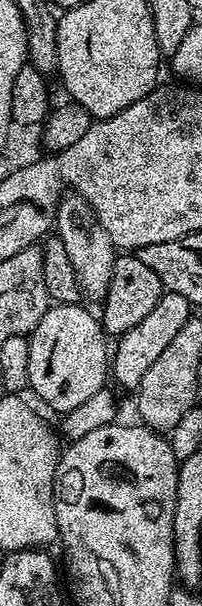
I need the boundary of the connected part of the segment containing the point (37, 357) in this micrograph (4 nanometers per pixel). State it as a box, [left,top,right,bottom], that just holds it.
[28,305,104,413]

